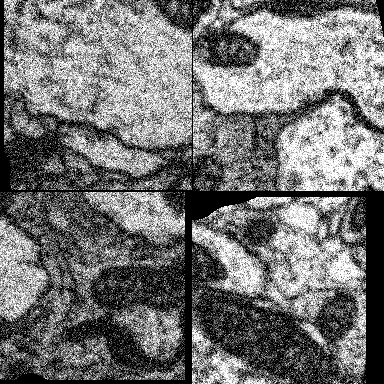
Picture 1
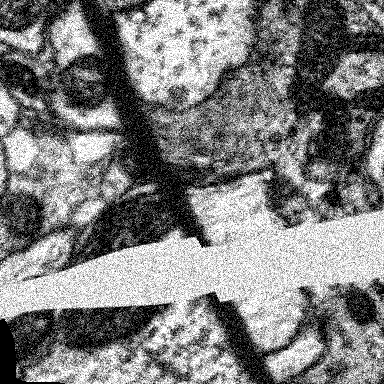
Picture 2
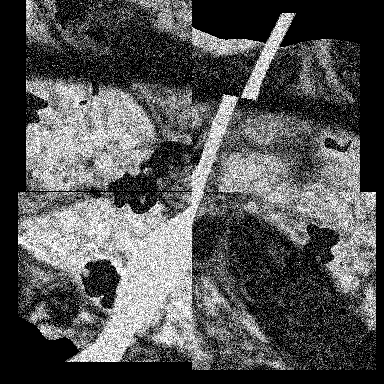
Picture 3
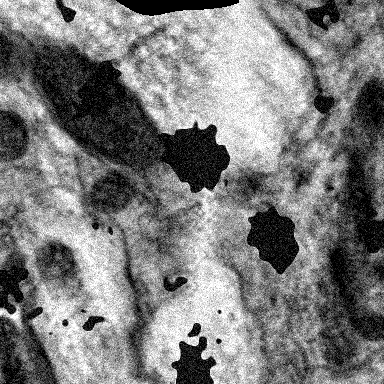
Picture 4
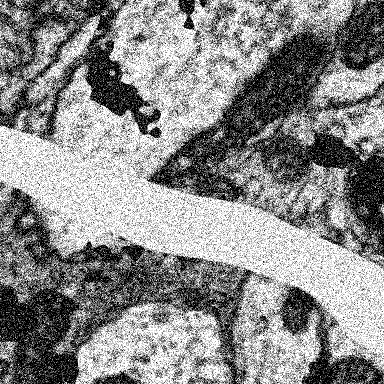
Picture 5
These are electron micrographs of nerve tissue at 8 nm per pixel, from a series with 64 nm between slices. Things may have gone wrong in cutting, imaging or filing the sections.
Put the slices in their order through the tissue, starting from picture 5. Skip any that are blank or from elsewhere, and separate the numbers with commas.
5, 1, 2, 4, 3

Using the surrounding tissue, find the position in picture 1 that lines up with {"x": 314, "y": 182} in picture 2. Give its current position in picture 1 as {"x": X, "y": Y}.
{"x": 27, "y": 327}

